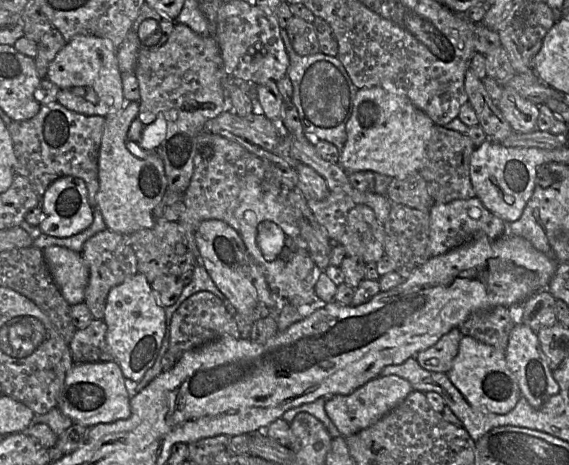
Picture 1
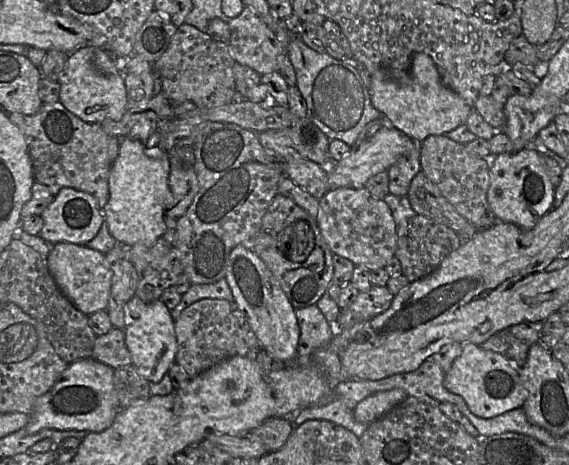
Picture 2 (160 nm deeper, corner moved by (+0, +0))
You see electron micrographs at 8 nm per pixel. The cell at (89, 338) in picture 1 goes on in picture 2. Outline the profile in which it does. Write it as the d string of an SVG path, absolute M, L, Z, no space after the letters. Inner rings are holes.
M113 327L108 333L97 336L92 358L113 369L131 366L132 359L125 343L124 331Z

